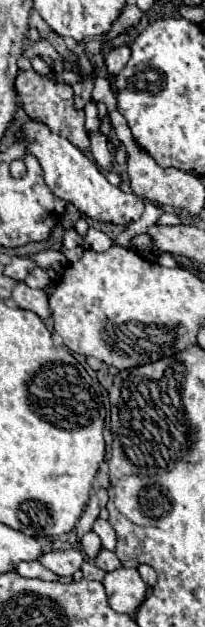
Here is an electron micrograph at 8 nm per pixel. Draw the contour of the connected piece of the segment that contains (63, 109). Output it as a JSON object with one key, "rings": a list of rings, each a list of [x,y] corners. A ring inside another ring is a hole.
{"rings":[[[22,71],[16,77],[16,91],[18,91],[24,111],[30,115],[30,119],[44,123],[52,133],[66,137],[78,149],[82,149],[82,151],[88,149],[88,133],[84,129],[84,113],[74,109],[74,91],[70,85],[58,83],[54,79],[54,73],[48,77],[40,77],[36,71]]]}

